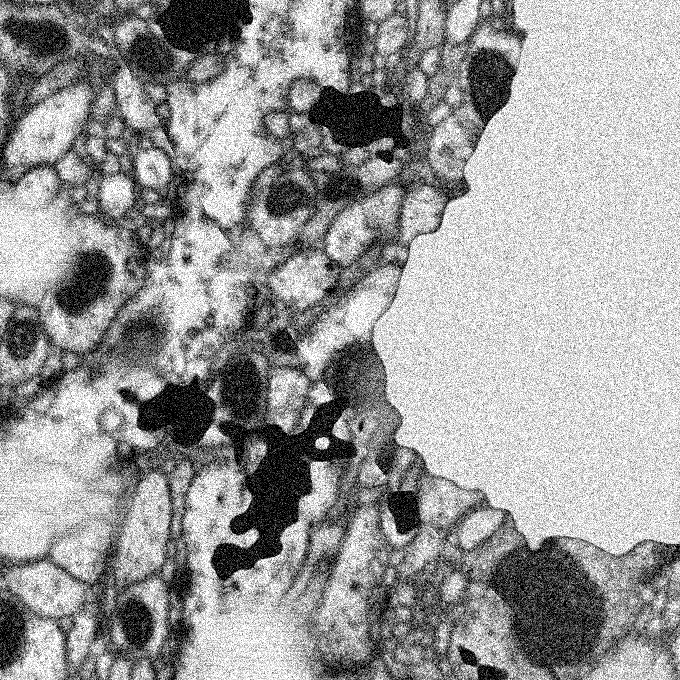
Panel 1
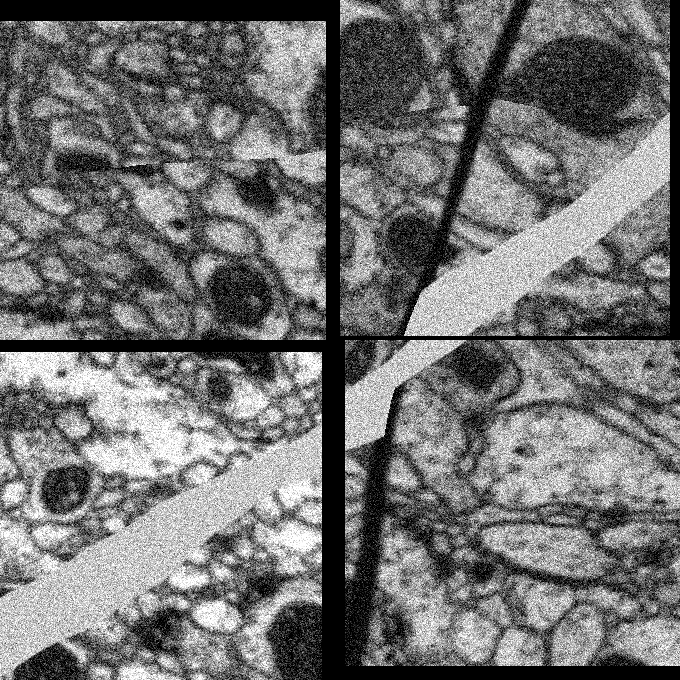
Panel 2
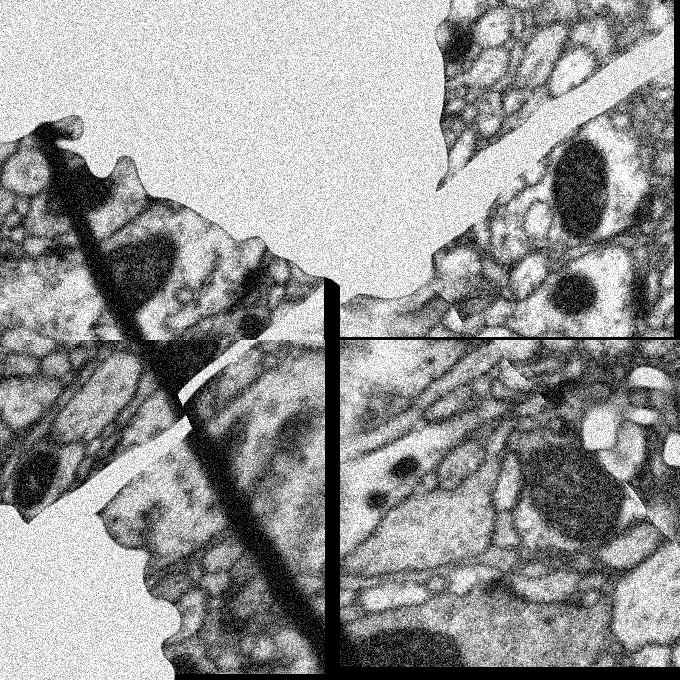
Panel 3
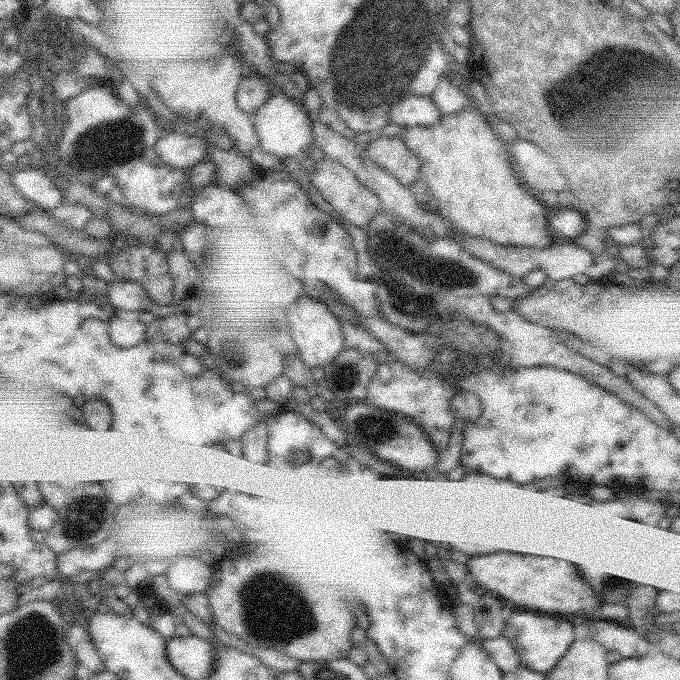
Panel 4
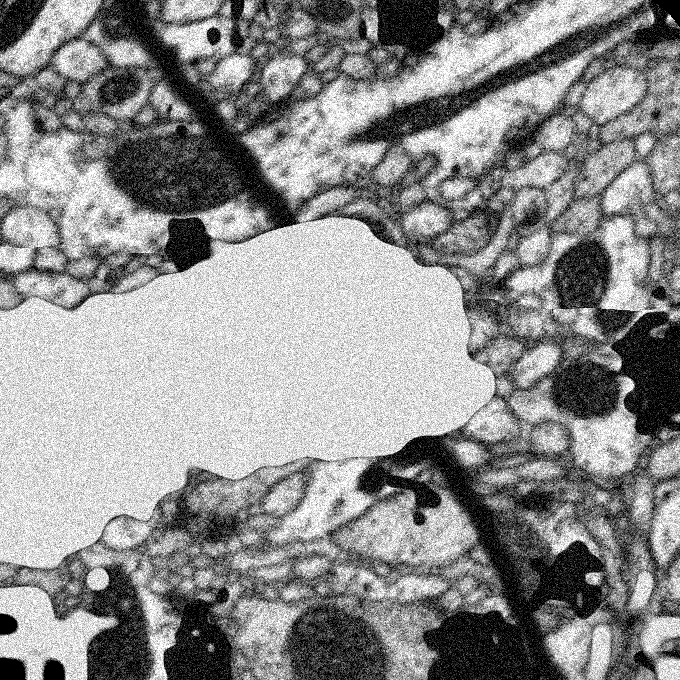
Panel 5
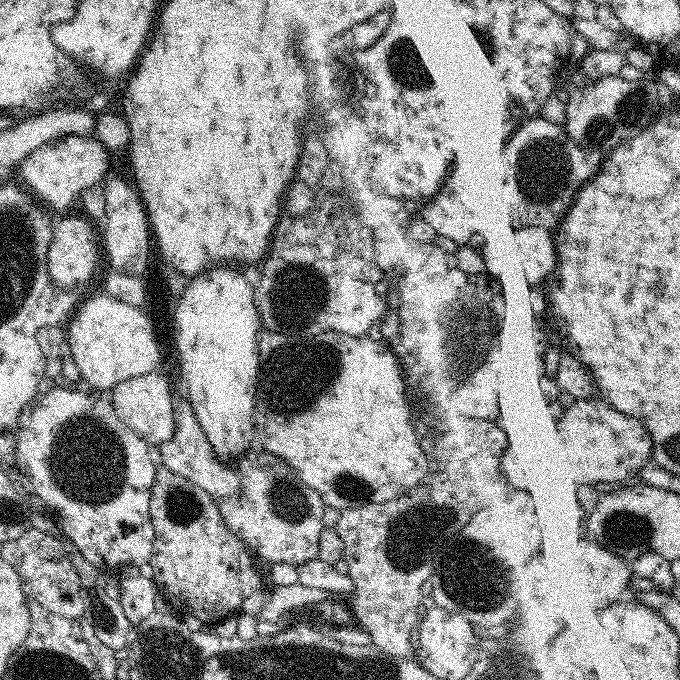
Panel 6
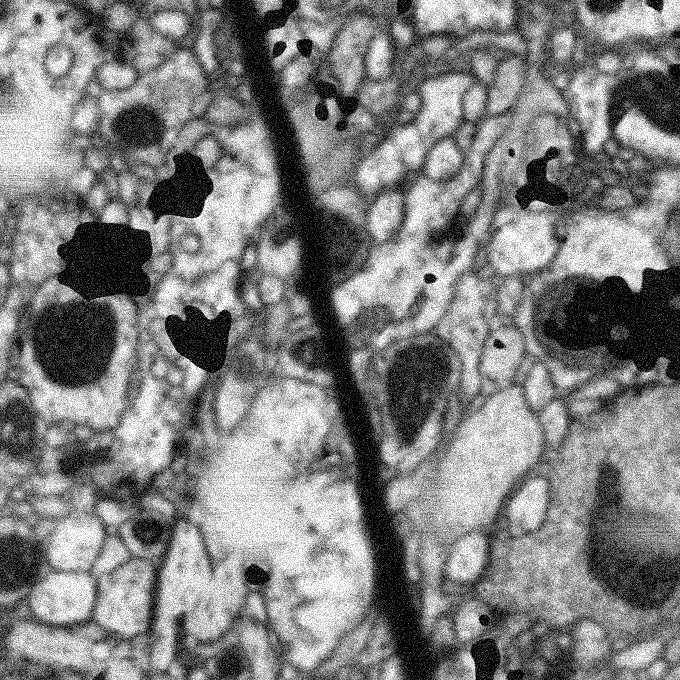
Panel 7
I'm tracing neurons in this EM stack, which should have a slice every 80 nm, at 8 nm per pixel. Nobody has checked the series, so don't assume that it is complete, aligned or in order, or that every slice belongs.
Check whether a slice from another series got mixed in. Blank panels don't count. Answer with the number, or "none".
6

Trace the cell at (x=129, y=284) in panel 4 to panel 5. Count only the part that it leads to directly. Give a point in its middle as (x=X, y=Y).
(x=421, y=223)

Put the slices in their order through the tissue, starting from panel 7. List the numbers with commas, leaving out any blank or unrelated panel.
7, 2, 4, 1, 3, 5

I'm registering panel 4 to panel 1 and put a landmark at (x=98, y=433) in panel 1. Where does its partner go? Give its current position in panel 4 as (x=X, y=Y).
(x=421, y=624)

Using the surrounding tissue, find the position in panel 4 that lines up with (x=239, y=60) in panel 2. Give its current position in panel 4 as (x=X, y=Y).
(x=264, y=29)

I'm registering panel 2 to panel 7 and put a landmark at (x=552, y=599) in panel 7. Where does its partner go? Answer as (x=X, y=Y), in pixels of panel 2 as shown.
(x=662, y=196)

